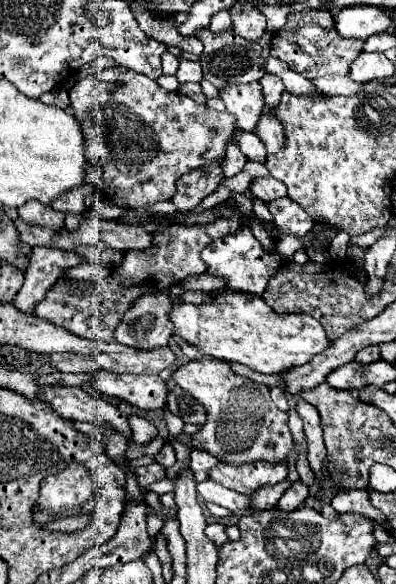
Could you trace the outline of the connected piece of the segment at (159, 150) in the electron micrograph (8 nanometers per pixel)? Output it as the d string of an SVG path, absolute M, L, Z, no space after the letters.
M121 65L79 79L69 91L69 97L71 113L77 117L87 137L85 157L93 165L103 165L105 193L117 207L123 209L151 207L159 201L169 201L175 191L175 181L183 173L203 167L213 159L223 159L225 145L233 139L235 131L235 119L227 111L221 113L179 93L165 91L147 75L137 75L137 71L129 71Z

